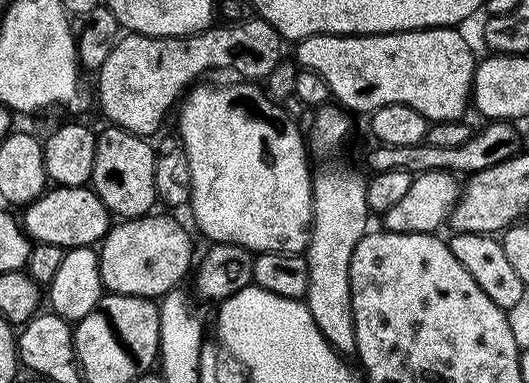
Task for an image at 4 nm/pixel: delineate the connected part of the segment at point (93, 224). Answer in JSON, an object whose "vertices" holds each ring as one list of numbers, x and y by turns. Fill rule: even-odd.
{"vertices":[[53,187,43,196,39,196,33,204,27,205,23,212,23,229,36,244,49,244,65,250,100,246,114,225,112,213,106,210,102,198,98,198,91,187]]}

